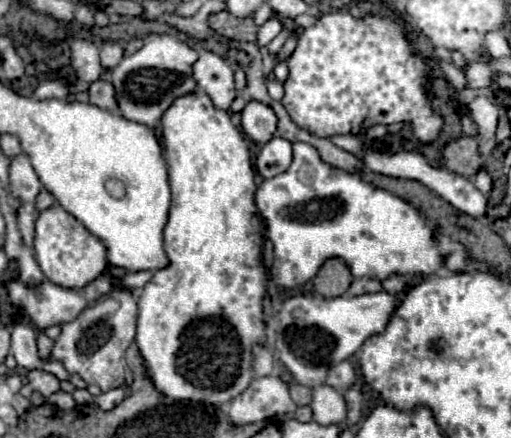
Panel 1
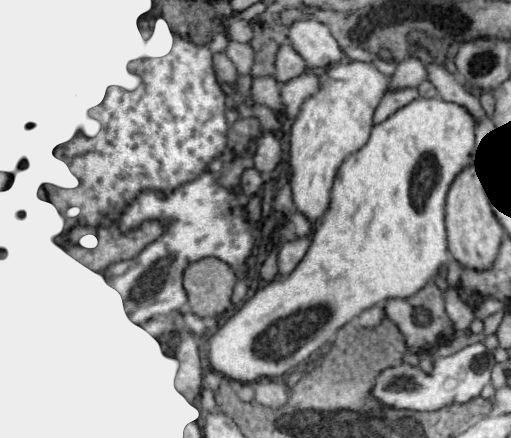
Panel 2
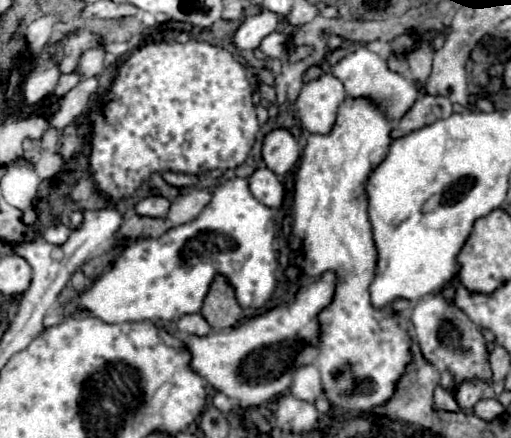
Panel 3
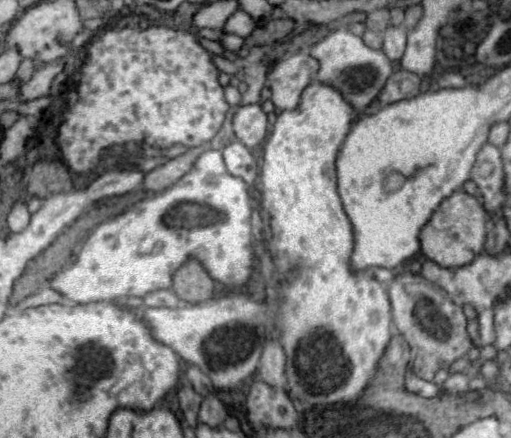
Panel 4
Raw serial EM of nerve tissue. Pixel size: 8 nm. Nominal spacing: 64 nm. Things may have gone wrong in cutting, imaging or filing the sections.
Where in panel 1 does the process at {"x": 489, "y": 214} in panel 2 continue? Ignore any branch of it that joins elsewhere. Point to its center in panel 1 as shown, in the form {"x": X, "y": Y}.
{"x": 68, "y": 257}

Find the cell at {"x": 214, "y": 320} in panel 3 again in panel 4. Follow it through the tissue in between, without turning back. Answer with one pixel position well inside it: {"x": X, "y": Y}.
{"x": 193, "y": 286}

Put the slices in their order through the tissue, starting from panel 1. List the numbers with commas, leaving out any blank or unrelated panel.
1, 4, 3, 2

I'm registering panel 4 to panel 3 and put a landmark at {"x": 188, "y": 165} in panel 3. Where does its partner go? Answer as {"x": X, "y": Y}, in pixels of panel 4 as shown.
{"x": 158, "y": 140}

